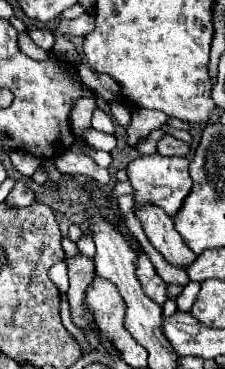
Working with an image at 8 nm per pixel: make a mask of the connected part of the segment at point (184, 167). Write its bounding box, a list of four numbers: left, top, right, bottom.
[126,154,192,216]

